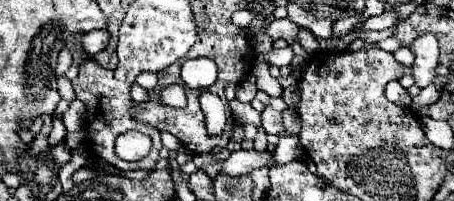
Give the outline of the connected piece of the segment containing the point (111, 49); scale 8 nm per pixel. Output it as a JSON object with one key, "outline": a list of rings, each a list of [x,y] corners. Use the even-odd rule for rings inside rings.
{"outline":[[[113,37],[111,43],[109,43],[109,47],[103,53],[97,53],[93,59],[101,67],[105,67],[105,69],[115,69],[117,67],[117,53],[115,53],[115,49],[117,49],[117,37]]]}

